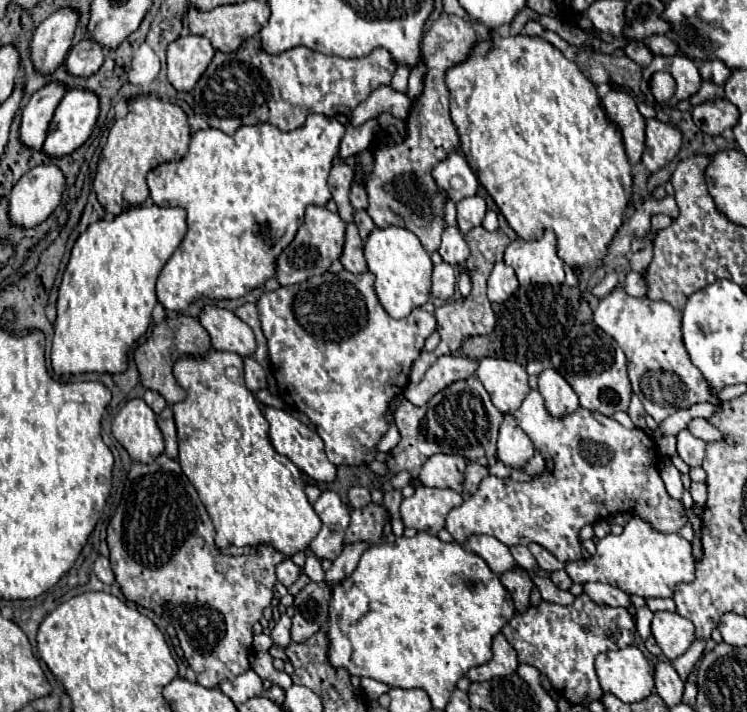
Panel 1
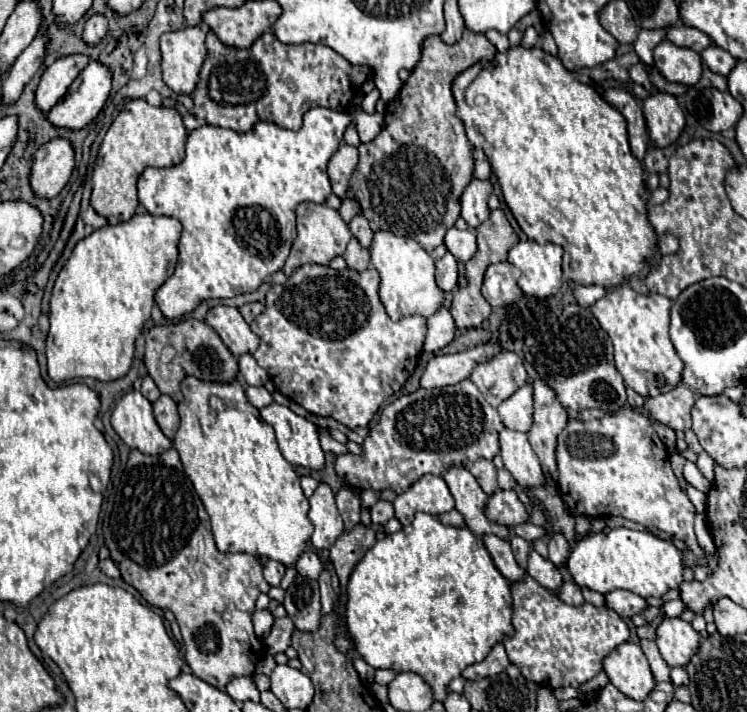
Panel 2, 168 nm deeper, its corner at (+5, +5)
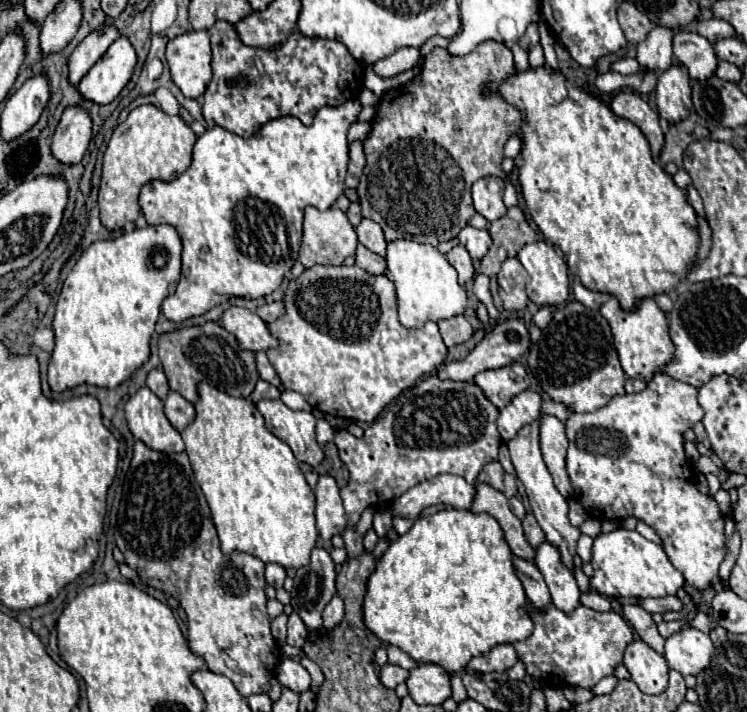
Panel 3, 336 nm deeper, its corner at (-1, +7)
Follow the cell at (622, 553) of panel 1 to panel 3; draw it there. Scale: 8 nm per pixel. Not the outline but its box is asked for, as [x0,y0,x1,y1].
[590,528,684,598]

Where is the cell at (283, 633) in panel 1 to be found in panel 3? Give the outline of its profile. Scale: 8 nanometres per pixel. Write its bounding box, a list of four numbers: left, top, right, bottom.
[286,614,308,646]

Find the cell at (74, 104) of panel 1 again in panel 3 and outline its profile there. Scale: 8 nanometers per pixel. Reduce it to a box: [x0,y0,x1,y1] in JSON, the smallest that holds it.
[78,36,136,104]

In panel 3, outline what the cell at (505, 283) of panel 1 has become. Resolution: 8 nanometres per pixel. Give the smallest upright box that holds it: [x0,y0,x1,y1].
[498,258,528,310]

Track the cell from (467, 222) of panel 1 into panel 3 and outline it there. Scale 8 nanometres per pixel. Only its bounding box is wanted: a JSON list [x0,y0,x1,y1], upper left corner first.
[472,178,506,222]

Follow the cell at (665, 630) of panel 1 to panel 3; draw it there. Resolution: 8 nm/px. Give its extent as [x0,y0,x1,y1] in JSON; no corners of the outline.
[664,626,714,676]

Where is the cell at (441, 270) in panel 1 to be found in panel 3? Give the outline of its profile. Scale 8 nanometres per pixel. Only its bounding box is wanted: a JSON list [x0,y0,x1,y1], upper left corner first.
[446,244,474,286]

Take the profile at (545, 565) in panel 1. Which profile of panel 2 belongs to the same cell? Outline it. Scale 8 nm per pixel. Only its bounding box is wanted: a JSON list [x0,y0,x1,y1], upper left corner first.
[514,524,546,542]

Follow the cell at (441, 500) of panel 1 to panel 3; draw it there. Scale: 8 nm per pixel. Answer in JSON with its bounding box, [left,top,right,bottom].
[392,474,476,520]

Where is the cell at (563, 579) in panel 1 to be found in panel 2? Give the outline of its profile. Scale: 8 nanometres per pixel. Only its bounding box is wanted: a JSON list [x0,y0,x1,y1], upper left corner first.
[548,534,570,568]

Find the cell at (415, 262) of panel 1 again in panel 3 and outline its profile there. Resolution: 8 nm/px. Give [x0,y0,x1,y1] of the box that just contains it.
[388,240,468,328]

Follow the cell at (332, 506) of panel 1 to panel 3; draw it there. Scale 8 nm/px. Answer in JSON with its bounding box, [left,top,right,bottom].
[316,474,346,540]

